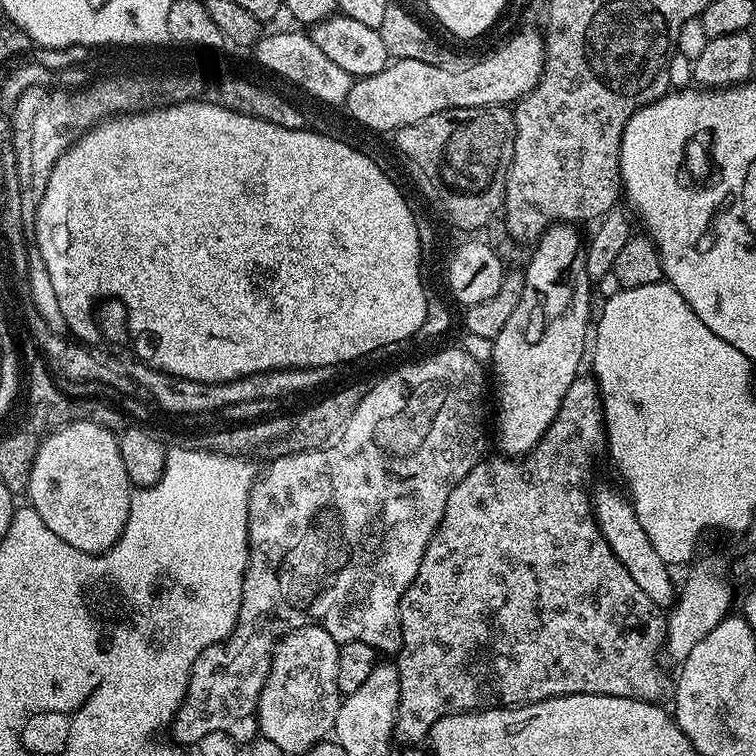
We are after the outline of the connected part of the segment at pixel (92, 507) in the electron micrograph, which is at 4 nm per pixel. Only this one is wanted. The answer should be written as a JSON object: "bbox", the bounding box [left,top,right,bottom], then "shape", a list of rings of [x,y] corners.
{"bbox":[26,420,133,554],"shape":[[[90,420],[74,421],[45,436],[31,457],[30,467],[27,469],[26,495],[32,499],[29,500],[30,507],[47,528],[54,530],[54,534],[62,538],[64,544],[83,552],[103,554],[115,546],[130,514],[133,491],[126,466],[122,466],[117,433]]]}

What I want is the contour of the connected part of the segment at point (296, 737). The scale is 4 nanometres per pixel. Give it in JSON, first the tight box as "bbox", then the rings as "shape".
{"bbox":[256,624,342,754],"shape":[[[312,624],[309,628],[293,628],[278,641],[272,651],[272,665],[266,686],[262,686],[256,707],[258,732],[263,739],[282,746],[285,754],[302,754],[333,735],[342,699],[338,690],[339,653],[340,645],[319,624]]]}

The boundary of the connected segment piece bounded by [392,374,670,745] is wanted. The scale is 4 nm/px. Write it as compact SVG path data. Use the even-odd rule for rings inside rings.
M581 374L566 390L566 398L546 434L528 451L528 455L519 458L505 458L496 454L493 460L481 458L450 490L450 498L446 498L446 510L442 514L442 522L438 522L436 533L426 546L426 554L422 554L422 566L418 566L418 574L414 574L414 582L400 599L400 633L402 646L394 663L400 679L400 697L396 711L396 725L392 731L395 743L416 744L419 740L427 741L432 734L434 722L438 718L446 718L449 714L459 712L475 712L482 708L499 705L510 708L518 704L533 704L539 700L549 700L555 696L573 696L574 694L598 694L599 696L617 696L631 700L649 702L663 701L663 696L670 692L670 676L664 673L660 665L662 649L666 644L665 613L646 593L634 586L634 578L626 574L626 566L614 558L614 550L602 538L592 514L592 498L590 485L592 467L596 464L596 455L606 448L604 431L604 402L600 396L600 385L591 375Z

